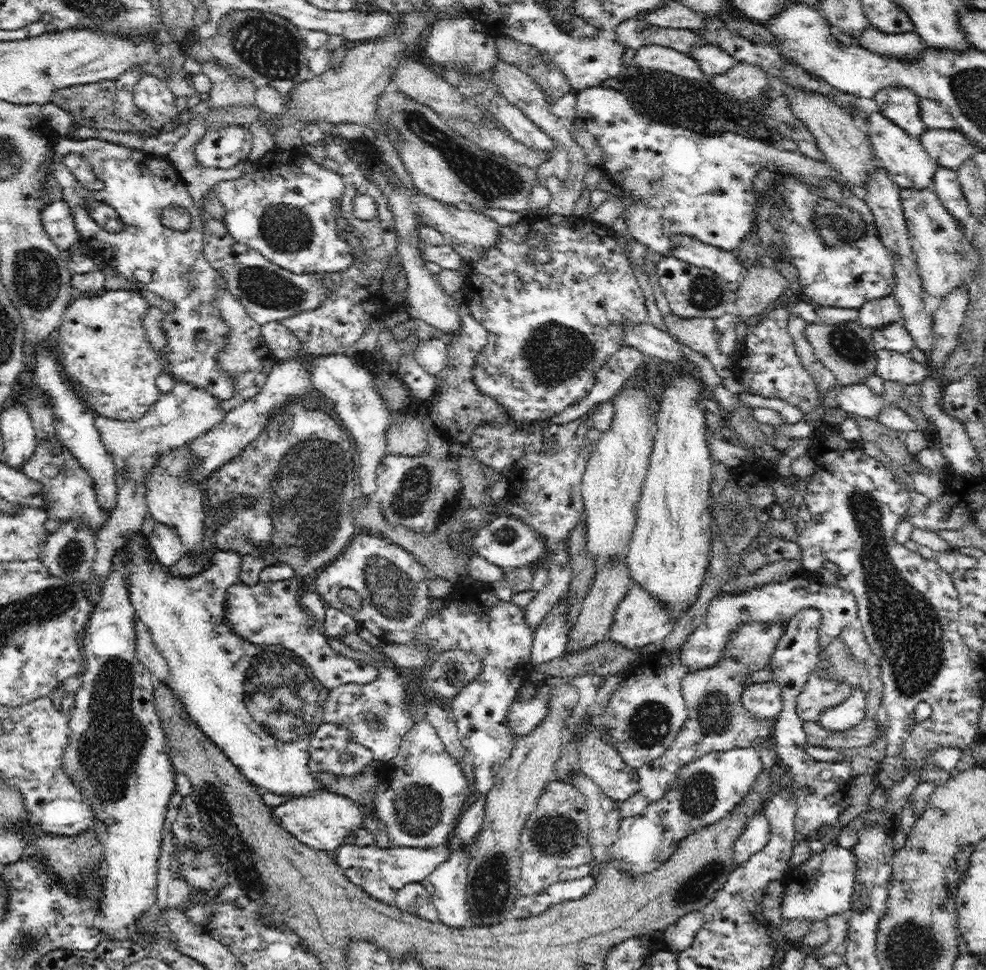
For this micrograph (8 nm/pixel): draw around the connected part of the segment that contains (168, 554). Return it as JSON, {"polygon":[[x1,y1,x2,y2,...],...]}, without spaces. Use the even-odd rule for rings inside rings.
{"polygon":[[156,523,147,538,161,566,171,567,182,558,184,550,180,537,169,526]]}

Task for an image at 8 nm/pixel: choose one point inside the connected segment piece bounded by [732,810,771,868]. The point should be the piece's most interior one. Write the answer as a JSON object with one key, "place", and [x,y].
{"place":[756,835]}

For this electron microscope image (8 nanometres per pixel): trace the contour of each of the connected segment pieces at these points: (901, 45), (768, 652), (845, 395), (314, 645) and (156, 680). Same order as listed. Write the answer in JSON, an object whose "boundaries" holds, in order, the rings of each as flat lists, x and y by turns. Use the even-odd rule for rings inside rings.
{"boundaries":[[[869,26,860,34,859,44,872,52,896,57,904,61,917,61,924,46,915,32,888,34]],[[752,621,740,625,726,643,722,662,709,669,689,672,684,677,681,682,681,693,686,703,687,719,682,724,682,730,660,758,656,758,648,766,640,766,637,769,639,792,649,803,659,801,672,790,678,771,697,758,714,751,721,753,725,750,751,747,752,740,756,738,770,740,774,718,754,717,742,705,740,698,747,686,748,676,770,665,774,650,784,632,784,625,776,623]],[[864,383,837,387,835,393,838,408,869,420,878,420,881,410,887,405,883,396,872,392]],[[296,576,276,582,258,581,253,585,238,580,229,586,226,593,225,626,256,646,282,645,292,650,294,655,306,661,315,677,329,691,341,684,365,685,374,682,378,676,375,666,340,655,330,646,320,622,300,605,301,590,302,582]],[[138,618,135,620,137,658,151,673,152,683,155,687,166,683,169,675,169,666,162,654,156,648,147,626]]]}

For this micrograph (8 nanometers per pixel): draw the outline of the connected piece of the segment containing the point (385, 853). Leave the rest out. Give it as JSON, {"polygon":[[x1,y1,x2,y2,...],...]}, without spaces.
{"polygon":[[444,843,436,848,398,847,382,849,377,845,353,846,344,844,335,854,338,865,344,870,345,876,356,886,360,886,367,894,380,902,394,905,397,892,409,883,423,883,434,873,442,862,451,856,450,848]]}

